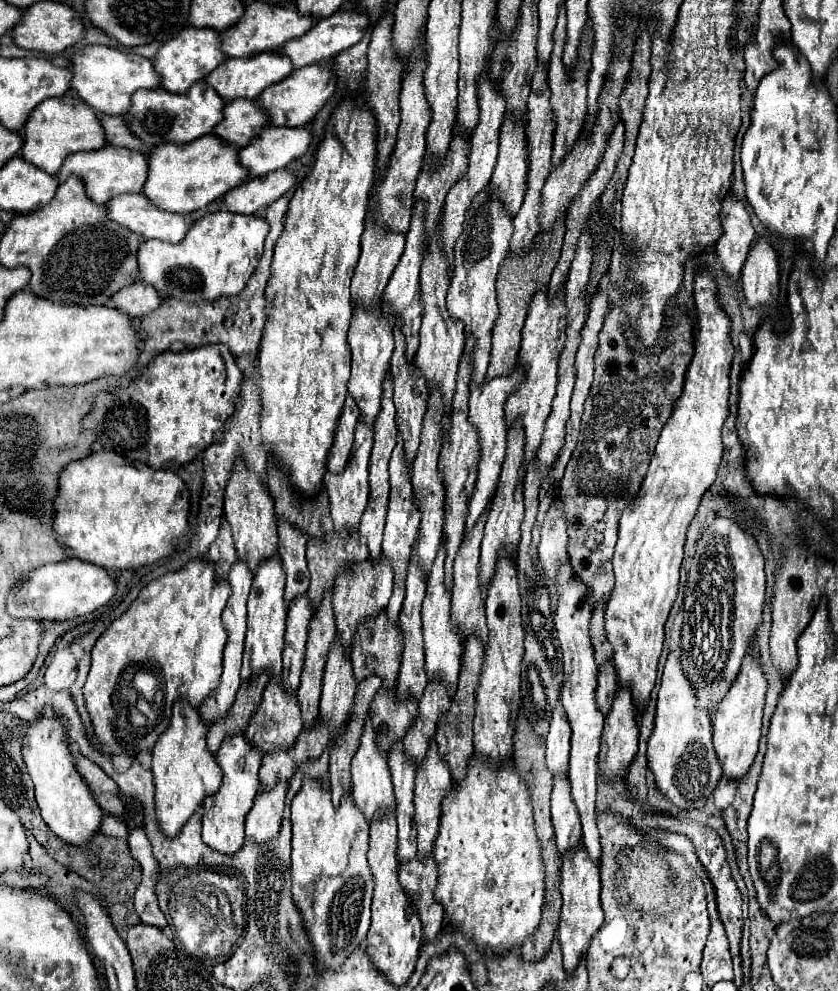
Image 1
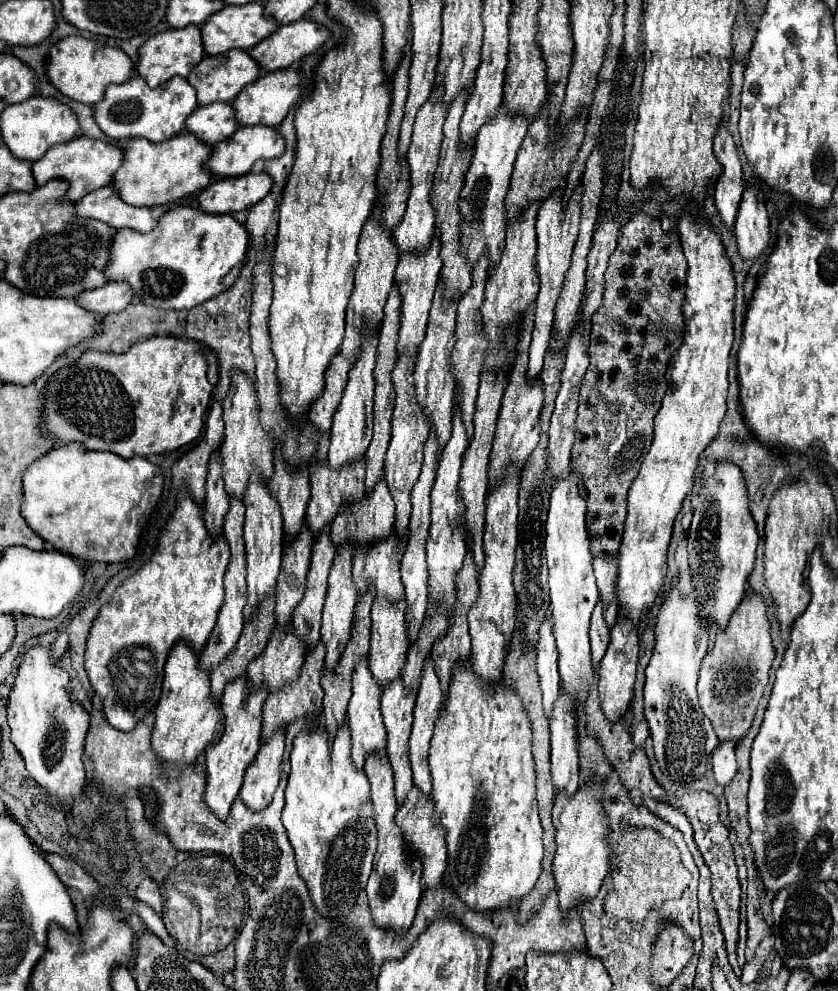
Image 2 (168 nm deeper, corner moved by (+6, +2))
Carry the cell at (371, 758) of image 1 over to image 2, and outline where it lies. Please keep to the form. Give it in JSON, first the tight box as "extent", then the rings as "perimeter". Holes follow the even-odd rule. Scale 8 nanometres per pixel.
{"extent":[347,659,387,769],"perimeter":[[[361,659],[355,667],[355,673],[353,673],[353,697],[349,701],[349,711],[347,711],[347,725],[351,731],[351,761],[353,761],[355,769],[363,769],[365,759],[369,755],[385,751],[387,733],[385,733],[385,725],[381,721],[379,701],[381,701],[381,689],[371,679],[367,659]]]}

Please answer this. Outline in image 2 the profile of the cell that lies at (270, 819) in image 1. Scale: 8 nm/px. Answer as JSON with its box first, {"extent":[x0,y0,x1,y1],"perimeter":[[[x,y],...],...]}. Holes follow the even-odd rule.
{"extent":[241,731,283,811],"perimeter":[[[279,731],[269,743],[265,743],[257,757],[255,763],[247,767],[245,781],[241,787],[241,801],[249,811],[263,811],[269,807],[275,787],[279,785],[281,777],[281,757],[283,757],[283,731]]]}

